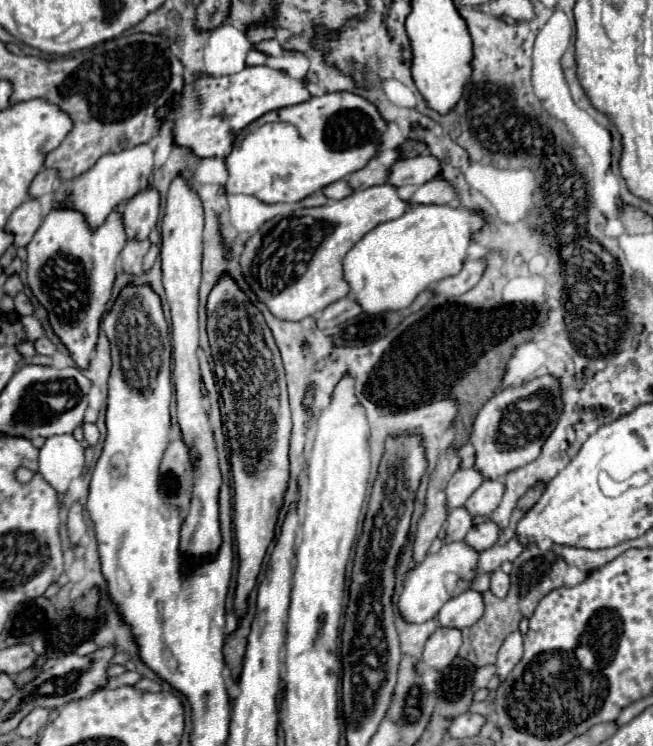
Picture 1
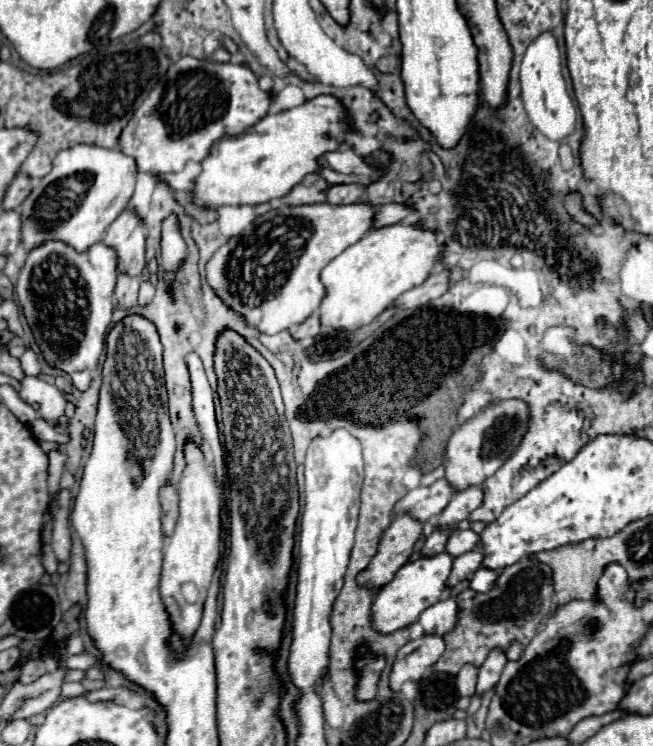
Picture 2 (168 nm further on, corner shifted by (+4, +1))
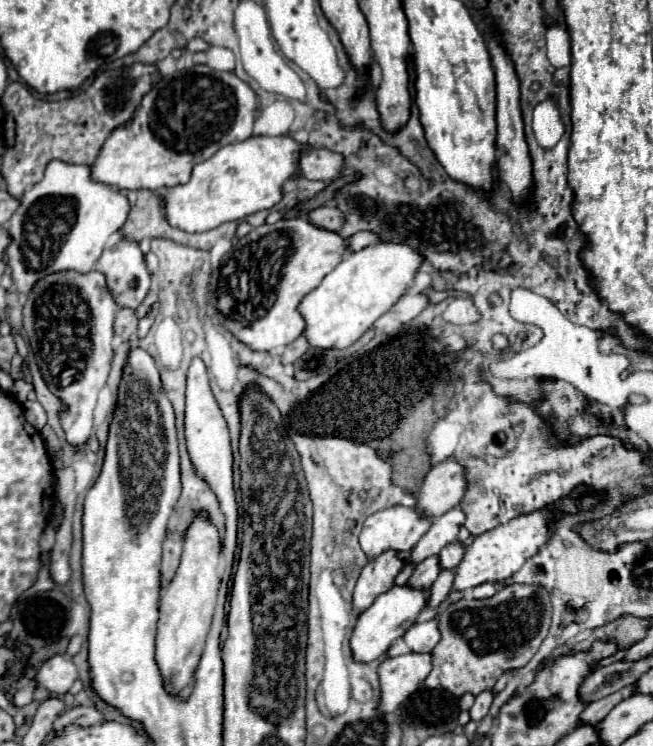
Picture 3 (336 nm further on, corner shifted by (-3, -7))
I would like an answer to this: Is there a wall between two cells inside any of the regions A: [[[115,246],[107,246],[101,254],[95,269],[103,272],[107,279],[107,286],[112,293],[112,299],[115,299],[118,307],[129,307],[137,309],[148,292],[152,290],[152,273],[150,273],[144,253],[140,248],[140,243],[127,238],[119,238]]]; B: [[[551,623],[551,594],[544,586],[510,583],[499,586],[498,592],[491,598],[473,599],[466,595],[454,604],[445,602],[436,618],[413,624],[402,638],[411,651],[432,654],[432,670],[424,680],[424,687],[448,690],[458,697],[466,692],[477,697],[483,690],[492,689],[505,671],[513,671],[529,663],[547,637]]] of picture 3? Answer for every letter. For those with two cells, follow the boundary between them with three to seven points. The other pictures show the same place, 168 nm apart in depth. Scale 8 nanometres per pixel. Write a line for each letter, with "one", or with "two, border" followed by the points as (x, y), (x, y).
A: one
B: two, border (436, 617), (438, 620), (439, 639), (430, 652)

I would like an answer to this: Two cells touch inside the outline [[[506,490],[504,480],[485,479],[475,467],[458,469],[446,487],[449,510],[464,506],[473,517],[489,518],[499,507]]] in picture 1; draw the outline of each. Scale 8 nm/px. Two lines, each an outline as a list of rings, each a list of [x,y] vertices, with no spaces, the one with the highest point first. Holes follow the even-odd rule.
[[[475,467],[458,469],[446,487],[449,510],[462,507],[485,480],[483,473]]]
[[[485,479],[471,497],[463,505],[473,517],[478,515],[489,518],[490,514],[499,507],[506,490],[504,480]]]

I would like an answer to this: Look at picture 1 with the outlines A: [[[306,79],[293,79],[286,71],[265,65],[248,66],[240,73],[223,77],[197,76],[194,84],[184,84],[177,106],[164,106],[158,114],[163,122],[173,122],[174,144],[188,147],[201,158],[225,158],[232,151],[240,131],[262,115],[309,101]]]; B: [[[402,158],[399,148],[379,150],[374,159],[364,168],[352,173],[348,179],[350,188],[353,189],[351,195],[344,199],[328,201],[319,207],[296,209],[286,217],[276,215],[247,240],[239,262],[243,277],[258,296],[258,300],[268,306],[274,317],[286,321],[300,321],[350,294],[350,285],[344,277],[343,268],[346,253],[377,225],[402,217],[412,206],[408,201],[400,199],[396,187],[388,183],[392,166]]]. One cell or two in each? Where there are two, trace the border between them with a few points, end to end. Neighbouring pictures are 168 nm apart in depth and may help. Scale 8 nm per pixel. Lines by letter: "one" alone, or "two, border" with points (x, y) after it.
A: one
B: two, border (387, 182), (370, 186), (353, 190)

